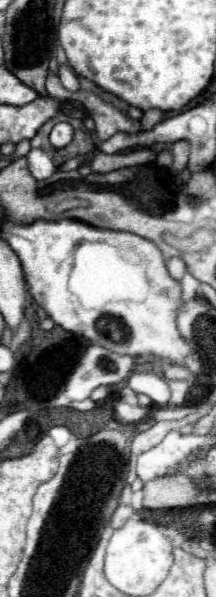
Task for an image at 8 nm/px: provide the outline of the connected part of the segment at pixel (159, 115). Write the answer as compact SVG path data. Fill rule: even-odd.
M156 108L146 110L146 112L144 112L144 118L140 120L140 122L142 122L142 130L150 130L150 128L156 126L164 116L166 116L164 110L156 110Z

